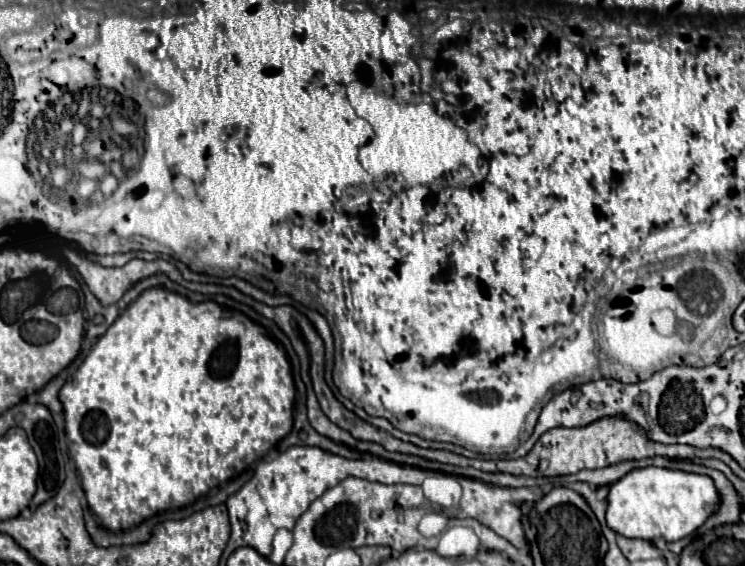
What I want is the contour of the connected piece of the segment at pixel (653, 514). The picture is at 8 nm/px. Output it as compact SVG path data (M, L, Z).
M647 466L629 472L609 490L607 524L627 538L663 538L665 542L681 540L701 528L721 502L721 494L709 476Z

